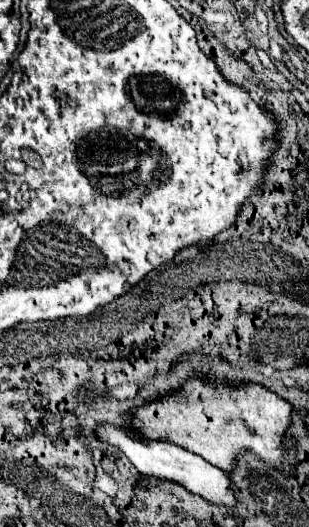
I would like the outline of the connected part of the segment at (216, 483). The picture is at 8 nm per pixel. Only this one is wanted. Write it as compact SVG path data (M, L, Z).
M112 424L98 426L96 434L102 442L108 442L108 444L120 448L124 452L124 456L132 462L132 466L142 476L152 476L152 478L182 484L186 490L190 490L192 494L204 498L208 504L214 504L214 506L224 506L228 510L234 510L240 504L240 500L236 498L236 494L232 490L230 476L226 472L222 472L220 468L214 468L212 464L206 464L206 460L202 460L202 456L198 456L194 452L188 452L182 446L162 442L162 440L144 440L144 438L138 438L138 434L134 434L132 430L122 430L122 428L116 428Z

